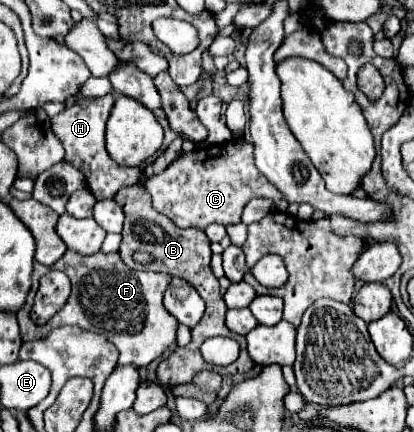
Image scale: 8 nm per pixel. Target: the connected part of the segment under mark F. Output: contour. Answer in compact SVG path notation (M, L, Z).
M66 250L66 254L52 268L58 268L68 274L68 278L72 280L72 294L66 306L58 310L46 324L34 324L34 320L30 318L30 312L32 312L34 296L38 290L38 280L40 276L48 272L48 266L34 262L32 290L26 298L26 304L16 314L22 340L42 338L44 334L48 334L48 328L76 324L84 330L104 334L120 350L118 364L134 364L138 368L160 358L170 348L170 344L176 342L178 322L162 306L162 296L172 276L160 274L160 272L128 270L128 266L124 266L118 252L112 252L112 254L100 252L92 256L80 256L72 250Z

